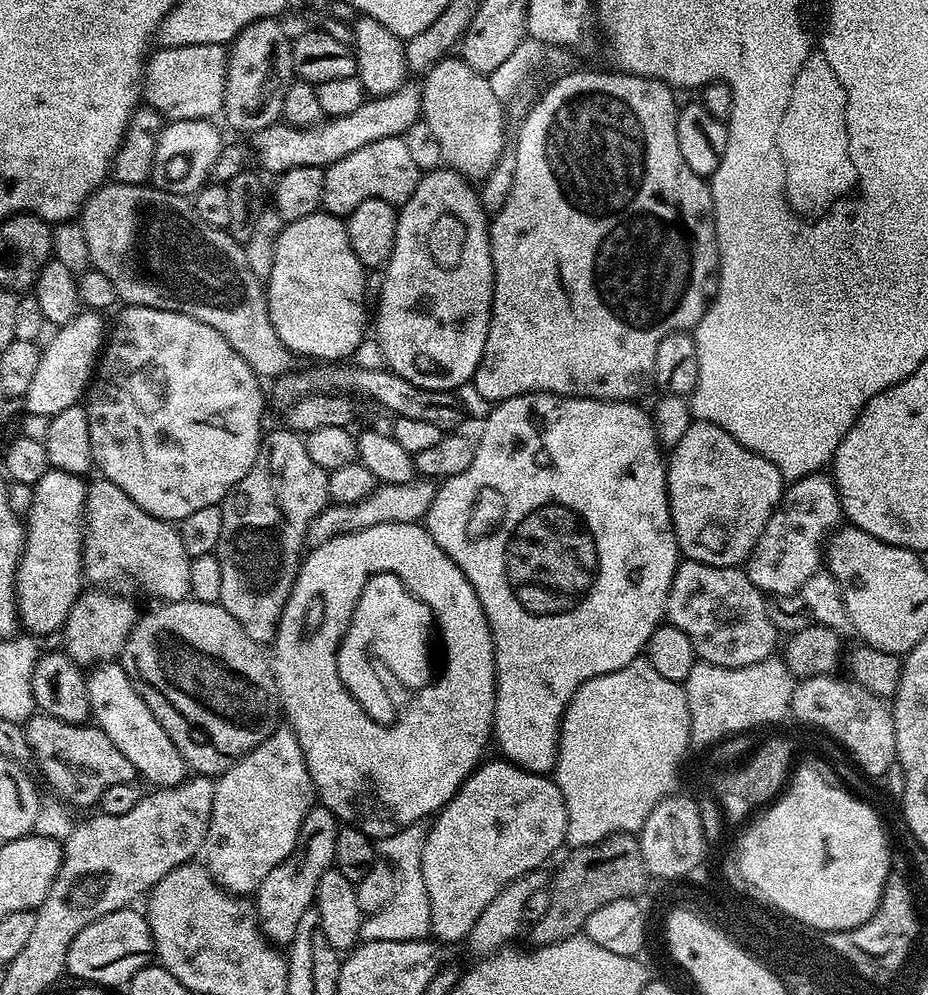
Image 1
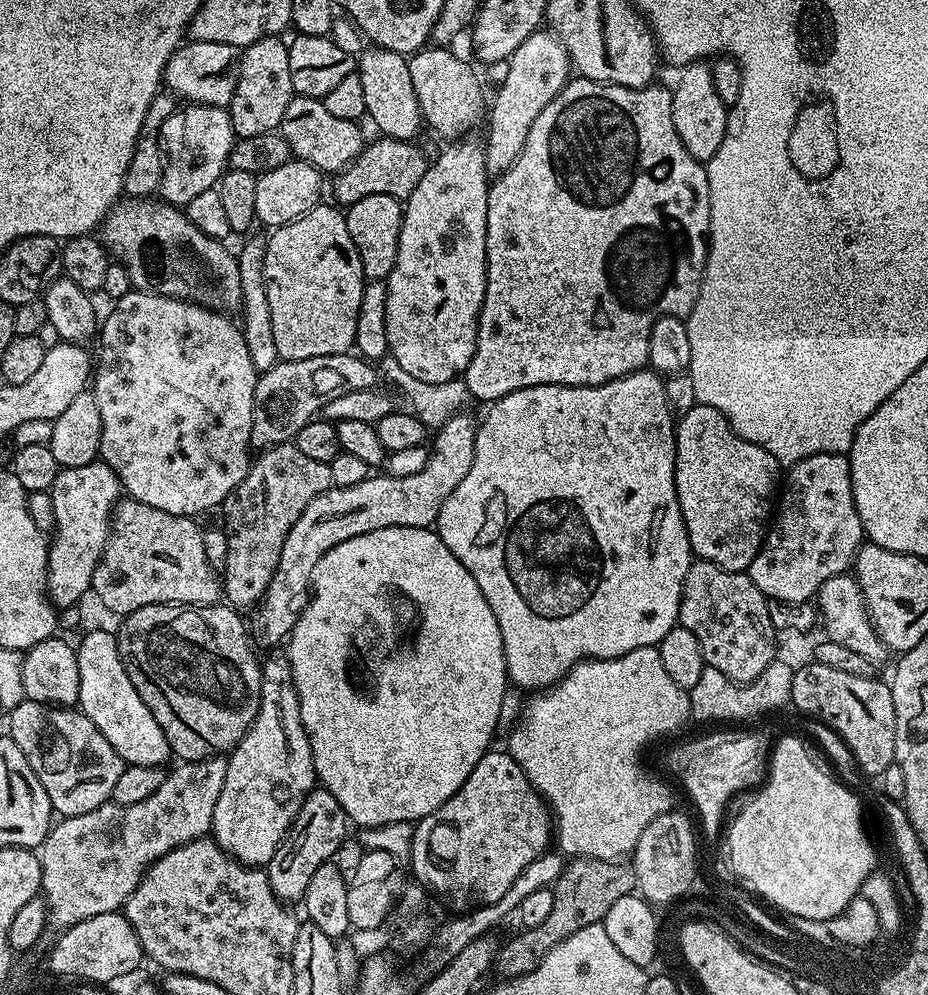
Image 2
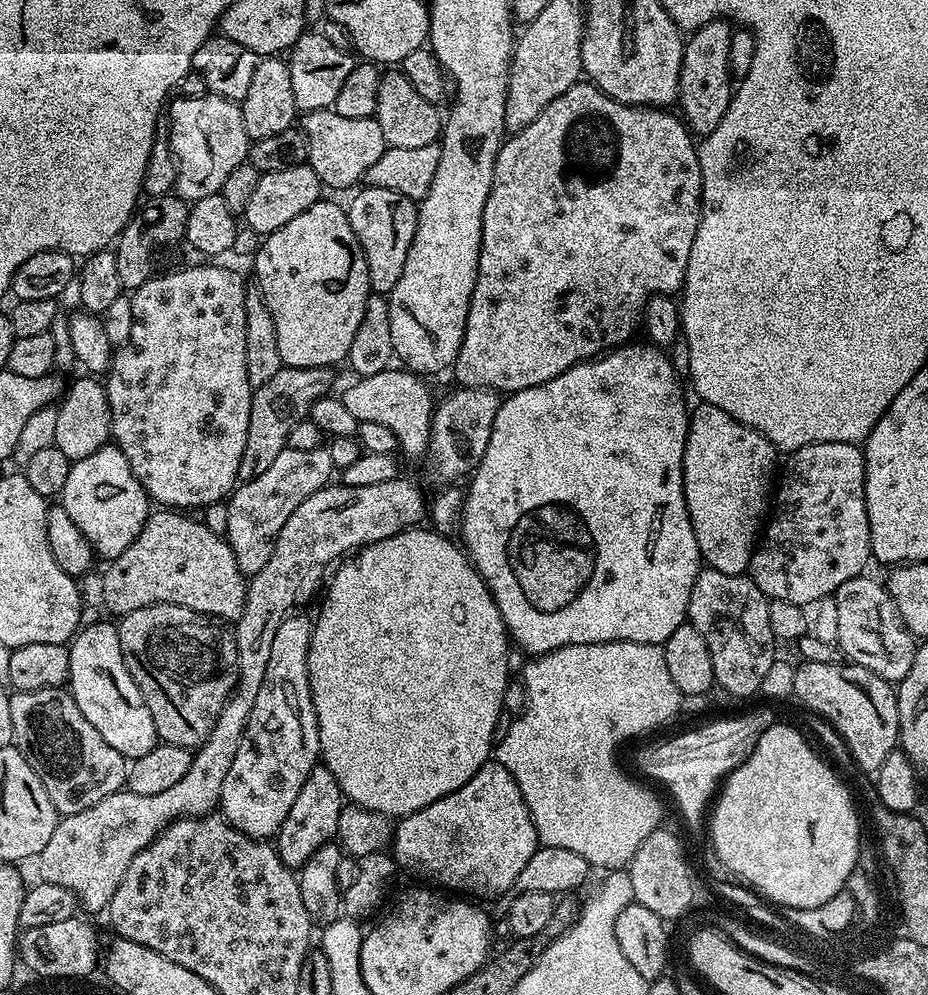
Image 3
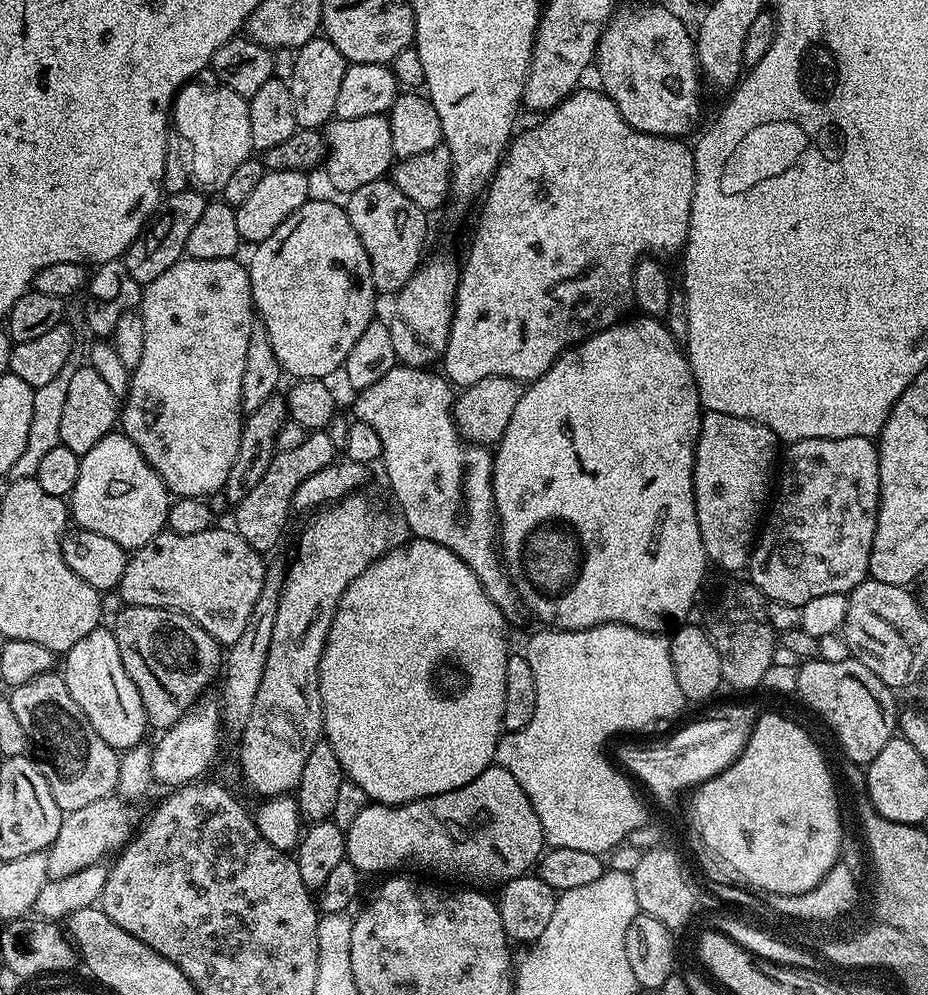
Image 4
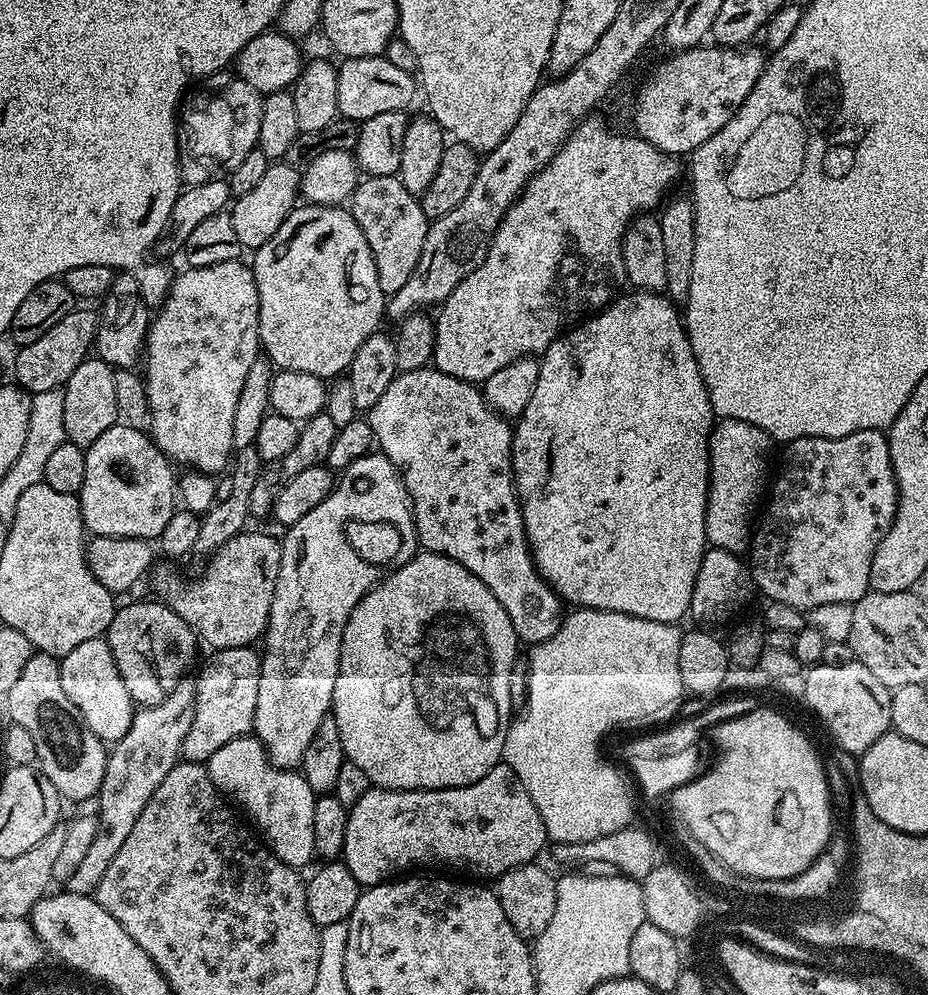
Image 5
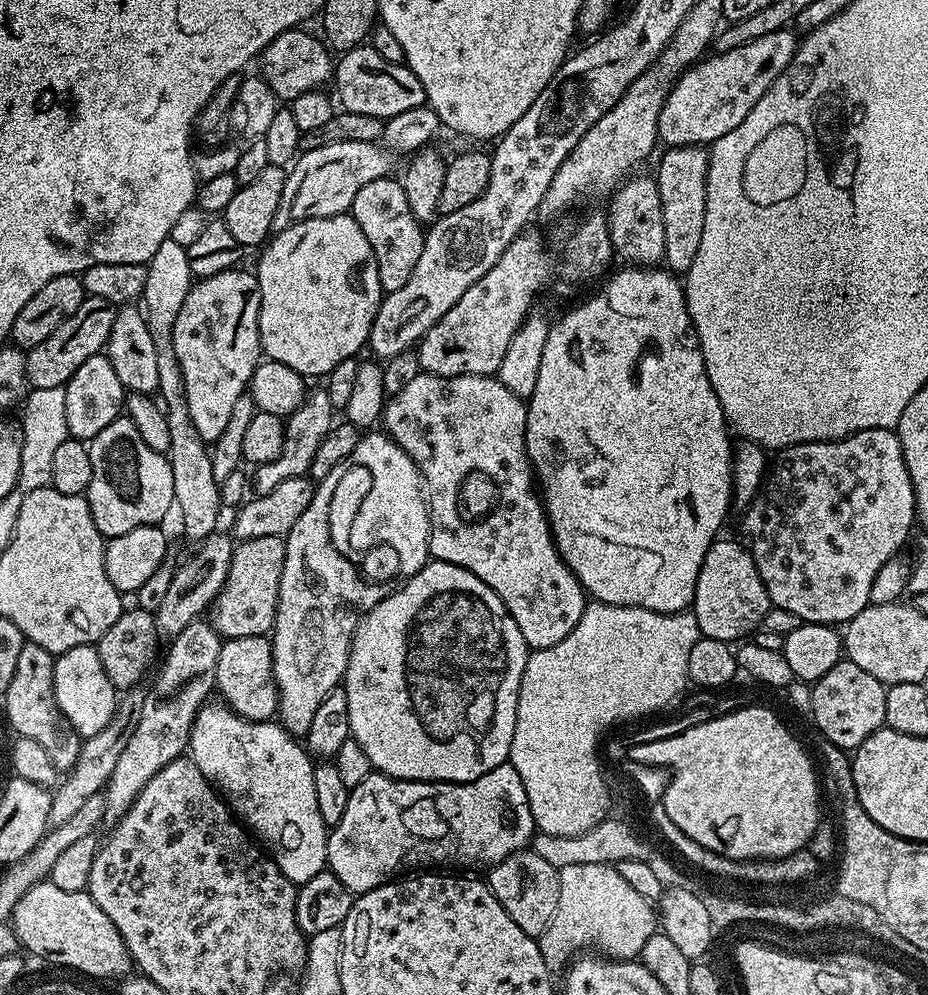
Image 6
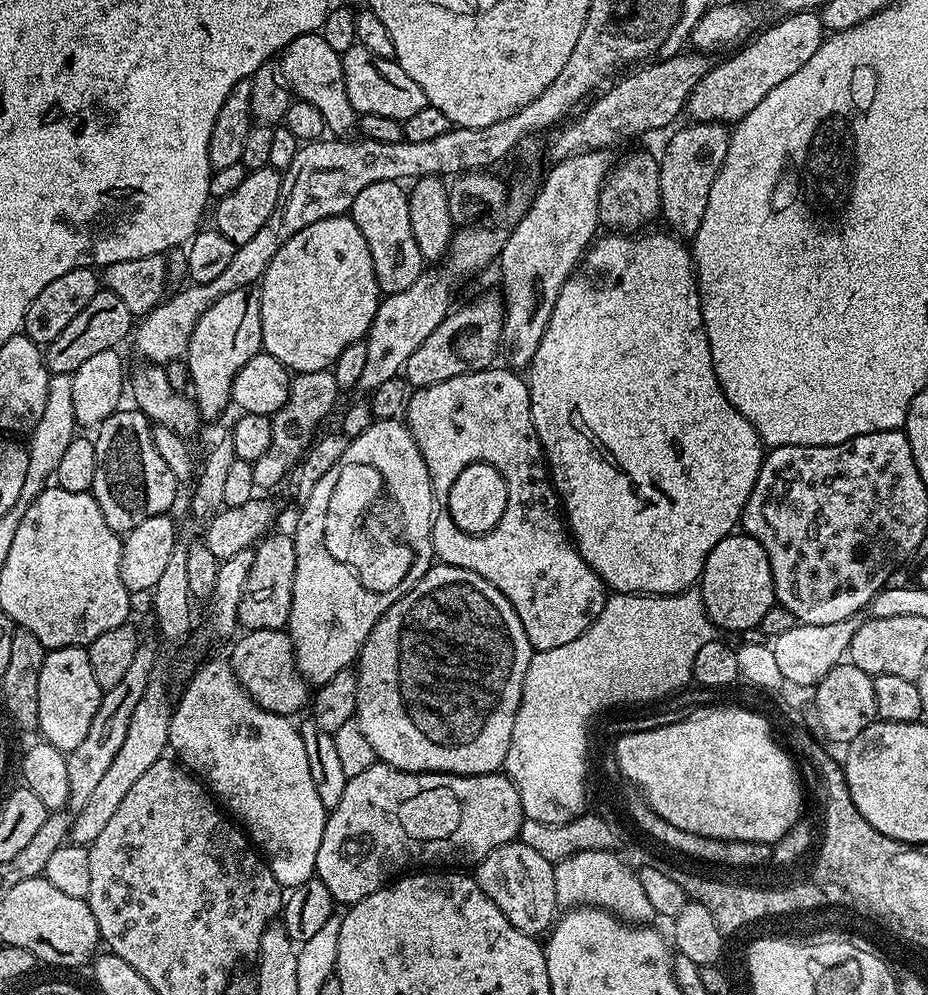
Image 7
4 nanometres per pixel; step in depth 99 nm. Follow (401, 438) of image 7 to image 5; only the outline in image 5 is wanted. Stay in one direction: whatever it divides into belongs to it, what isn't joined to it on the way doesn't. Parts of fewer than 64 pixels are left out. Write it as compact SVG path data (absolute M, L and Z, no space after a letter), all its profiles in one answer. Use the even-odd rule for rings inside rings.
M323 500L314 506L314 510L310 510L310 514L287 525L285 532L288 533L282 536L278 582L274 582L274 602L270 602L268 630L262 637L264 648L260 658L258 706L252 727L256 739L264 743L269 758L280 768L299 769L306 746L314 742L318 726L329 715L346 622L354 606L358 606L360 599L382 576L354 551L348 552L348 544L344 544L344 536L340 536L340 520L344 520L344 516L348 516L348 502L328 504Z

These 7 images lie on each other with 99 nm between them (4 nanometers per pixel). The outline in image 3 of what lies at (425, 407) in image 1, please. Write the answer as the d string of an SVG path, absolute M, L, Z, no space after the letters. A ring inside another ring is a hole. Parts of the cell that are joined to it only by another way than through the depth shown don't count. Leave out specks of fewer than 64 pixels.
M280 368L270 382L266 382L261 388L255 389L252 394L250 406L250 426L246 430L246 450L242 450L242 462L238 466L238 477L241 481L258 478L258 474L264 471L282 454L282 450L288 447L288 435L298 422L308 419L308 412L312 404L318 398L329 395L332 388L332 368Z

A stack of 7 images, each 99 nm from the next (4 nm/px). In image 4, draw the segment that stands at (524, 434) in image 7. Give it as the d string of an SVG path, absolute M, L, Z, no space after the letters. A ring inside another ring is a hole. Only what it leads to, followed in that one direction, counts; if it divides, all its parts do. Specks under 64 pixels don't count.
M395 366L390 369L378 382L358 392L355 419L367 422L377 432L378 438L382 438L382 460L388 463L388 484L412 531L411 535L418 540L438 542L438 546L446 546L446 550L458 554L458 558L474 570L490 602L498 605L505 617L512 618L522 612L522 605L498 551L498 521L492 489L493 453L485 445L470 444L462 439L456 428L456 419L452 417L453 385L439 371L428 371L432 370L424 366Z

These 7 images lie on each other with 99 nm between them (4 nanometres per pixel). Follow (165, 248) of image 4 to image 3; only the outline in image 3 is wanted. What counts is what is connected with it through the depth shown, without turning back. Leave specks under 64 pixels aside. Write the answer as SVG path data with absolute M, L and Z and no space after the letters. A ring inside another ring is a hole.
M168 193L147 199L144 205L128 221L117 240L114 251L119 262L119 282L121 289L128 292L141 288L154 274L152 260L157 246L180 240L185 232L189 205L179 196Z

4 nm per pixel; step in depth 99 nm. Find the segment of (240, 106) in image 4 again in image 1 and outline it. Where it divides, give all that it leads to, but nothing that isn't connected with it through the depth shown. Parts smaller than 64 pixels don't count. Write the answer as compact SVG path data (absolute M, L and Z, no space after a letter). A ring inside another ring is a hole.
M211 119L174 120L165 123L154 150L151 183L155 187L179 196L191 197L209 183L211 167L218 159L222 147L220 132Z

